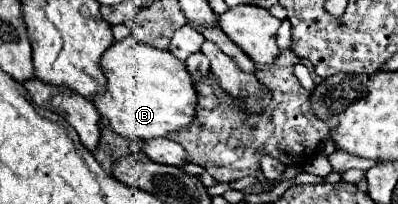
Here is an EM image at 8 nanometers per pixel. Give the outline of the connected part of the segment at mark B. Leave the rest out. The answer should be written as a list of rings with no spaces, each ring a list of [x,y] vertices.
[[[128,35],[104,53],[102,71],[108,79],[108,89],[104,95],[94,99],[94,105],[118,135],[150,141],[170,137],[192,123],[198,105],[198,91],[186,71],[186,65],[178,57],[172,57],[170,51],[138,43]]]

